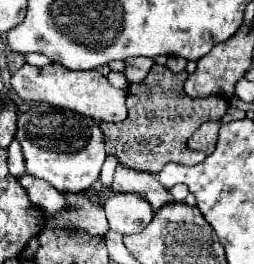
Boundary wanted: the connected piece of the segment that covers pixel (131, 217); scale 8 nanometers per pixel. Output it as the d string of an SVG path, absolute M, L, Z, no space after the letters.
M114 194L104 202L110 230L120 234L138 234L142 232L154 212L146 200L134 194Z

